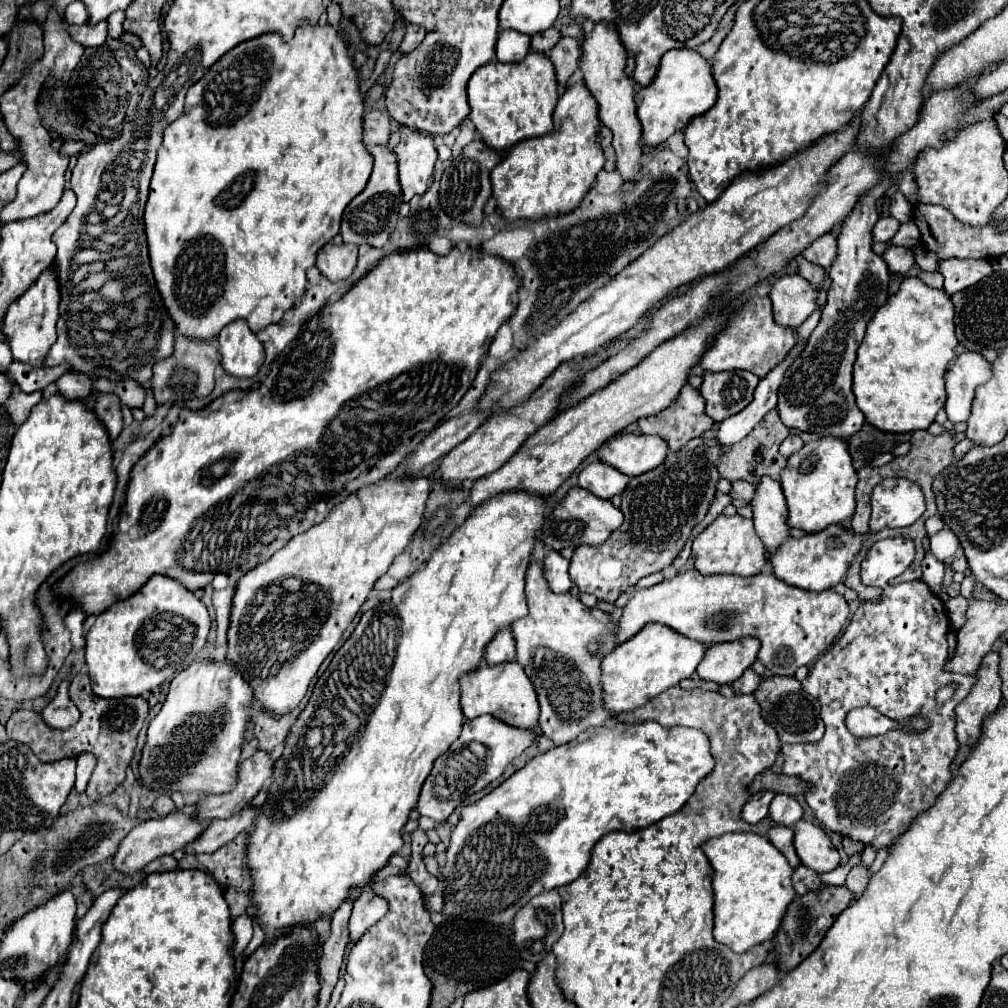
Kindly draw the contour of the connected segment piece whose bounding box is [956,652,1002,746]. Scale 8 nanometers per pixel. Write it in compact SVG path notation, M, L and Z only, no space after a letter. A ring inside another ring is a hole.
M990 652L984 656L976 676L978 682L970 694L956 706L956 738L964 746L974 746L982 736L984 720L998 710L1002 702L1000 694L1000 674L998 674L1000 656Z

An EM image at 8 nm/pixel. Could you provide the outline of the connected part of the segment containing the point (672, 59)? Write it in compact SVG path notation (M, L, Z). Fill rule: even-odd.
M670 50L662 56L660 68L654 80L636 92L638 120L642 124L642 142L646 146L658 146L666 142L674 132L682 130L694 116L704 114L716 102L716 82L712 78L710 64L694 50Z

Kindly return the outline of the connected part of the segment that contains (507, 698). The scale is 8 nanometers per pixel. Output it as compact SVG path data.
M504 662L498 666L482 664L470 676L464 676L462 678L462 708L464 708L466 718L490 714L496 720L510 724L514 728L532 730L532 732L536 732L538 728L540 706L538 706L536 690L518 662Z

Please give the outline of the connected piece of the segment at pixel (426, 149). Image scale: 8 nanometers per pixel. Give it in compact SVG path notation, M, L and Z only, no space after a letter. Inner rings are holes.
M412 130L398 142L394 152L398 154L398 174L404 194L402 200L410 202L416 194L424 194L428 190L428 180L438 158L434 136Z

